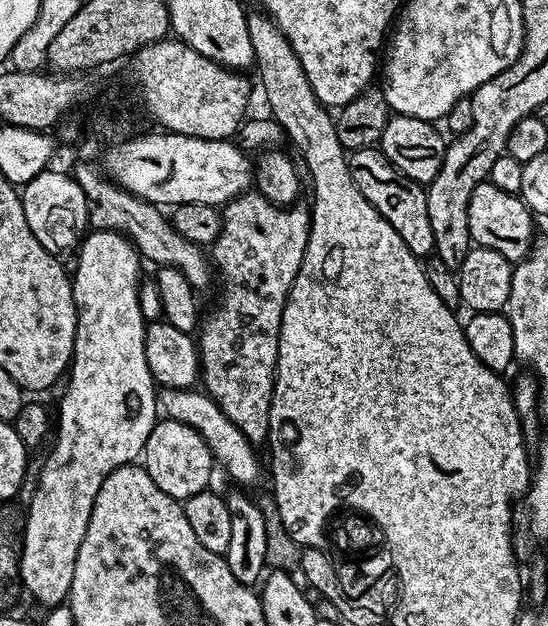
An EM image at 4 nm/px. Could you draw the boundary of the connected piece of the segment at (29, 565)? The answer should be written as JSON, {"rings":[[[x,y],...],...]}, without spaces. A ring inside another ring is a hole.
{"rings":[[[93,230],[89,232],[82,240],[77,255],[79,257],[79,266],[78,271],[72,277],[72,295],[75,299],[78,316],[70,372],[66,377],[68,390],[65,391],[64,398],[60,401],[60,417],[58,413],[58,424],[54,429],[56,446],[49,451],[48,458],[45,459],[44,466],[40,469],[40,482],[36,485],[36,494],[33,495],[32,502],[26,505],[28,515],[26,519],[26,539],[24,540],[24,554],[22,555],[19,575],[22,585],[24,581],[25,587],[32,592],[33,599],[40,605],[48,605],[47,607],[60,607],[67,602],[68,592],[74,579],[74,563],[78,555],[78,547],[82,547],[82,539],[86,535],[86,527],[90,523],[94,499],[98,495],[106,475],[114,472],[119,465],[133,464],[143,454],[146,439],[150,439],[150,431],[155,427],[158,420],[158,386],[150,375],[150,367],[146,367],[146,351],[144,350],[144,326],[146,322],[142,319],[142,311],[138,311],[137,291],[142,280],[142,274],[140,274],[141,258],[135,250],[135,246],[126,237],[112,230]]]}

